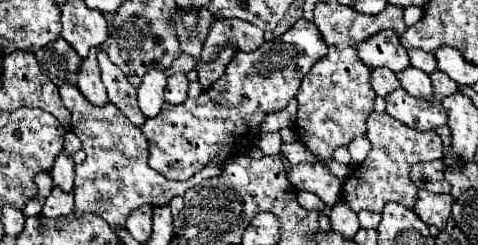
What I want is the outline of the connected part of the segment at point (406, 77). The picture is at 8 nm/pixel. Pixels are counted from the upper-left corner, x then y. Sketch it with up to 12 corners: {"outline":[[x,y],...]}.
{"outline":[[415,67],[397,73],[413,97],[433,101],[429,75]]}

